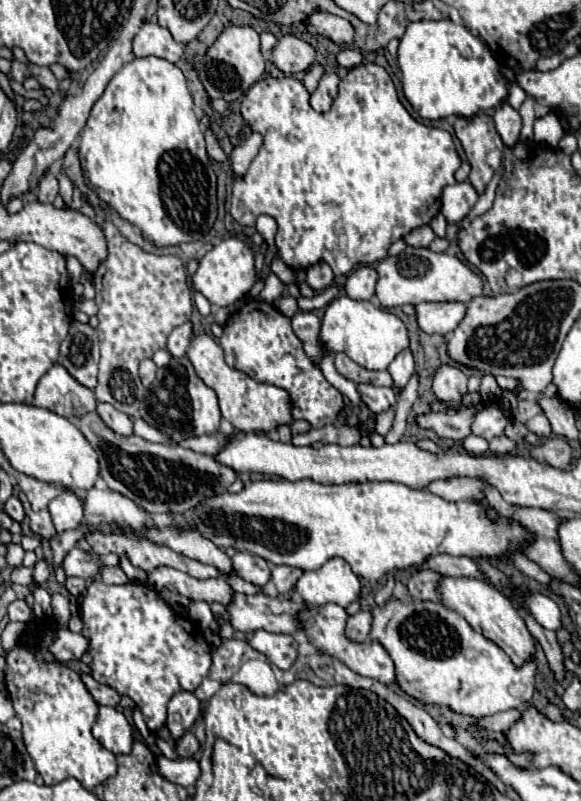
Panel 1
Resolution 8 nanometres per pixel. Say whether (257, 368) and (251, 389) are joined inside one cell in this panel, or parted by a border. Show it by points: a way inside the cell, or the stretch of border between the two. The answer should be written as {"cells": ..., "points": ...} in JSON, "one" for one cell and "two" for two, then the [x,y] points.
{"cells":"two","points":[[223,349],[225,361],[229,367],[243,371],[243,373],[261,383],[268,383],[284,389],[289,394],[290,400]]}

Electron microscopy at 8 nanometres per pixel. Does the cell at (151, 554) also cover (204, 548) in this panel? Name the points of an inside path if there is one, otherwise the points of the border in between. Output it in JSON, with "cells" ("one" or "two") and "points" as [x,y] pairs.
{"cells":"two","points":[[141,538],[148,539],[151,543],[168,547],[175,551],[175,553],[180,553],[189,559],[213,566]]}

